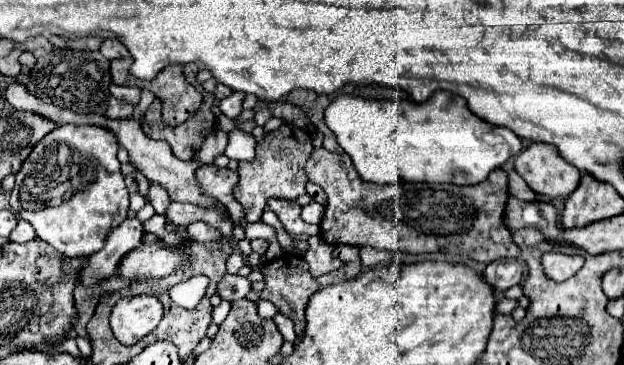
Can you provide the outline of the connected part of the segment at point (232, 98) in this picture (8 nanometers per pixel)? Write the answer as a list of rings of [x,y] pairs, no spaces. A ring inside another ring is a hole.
[[[233,91],[229,97],[225,97],[219,105],[219,109],[223,111],[223,115],[227,115],[229,119],[237,119],[237,115],[241,113],[241,103],[243,103],[245,93],[241,91]]]

